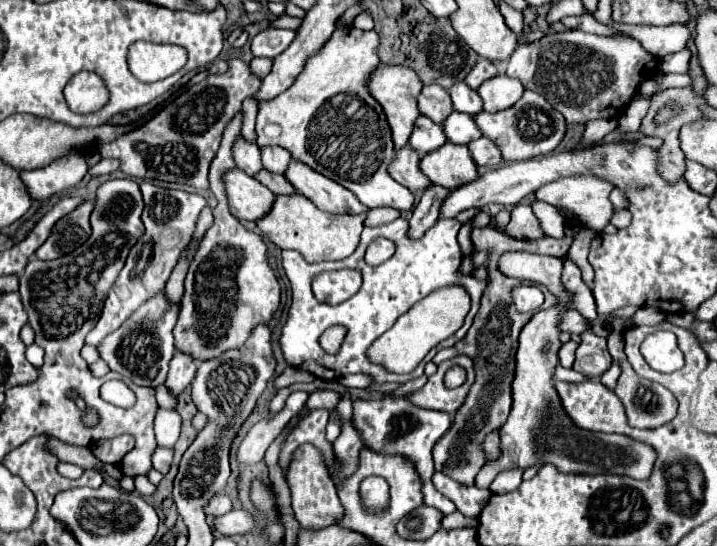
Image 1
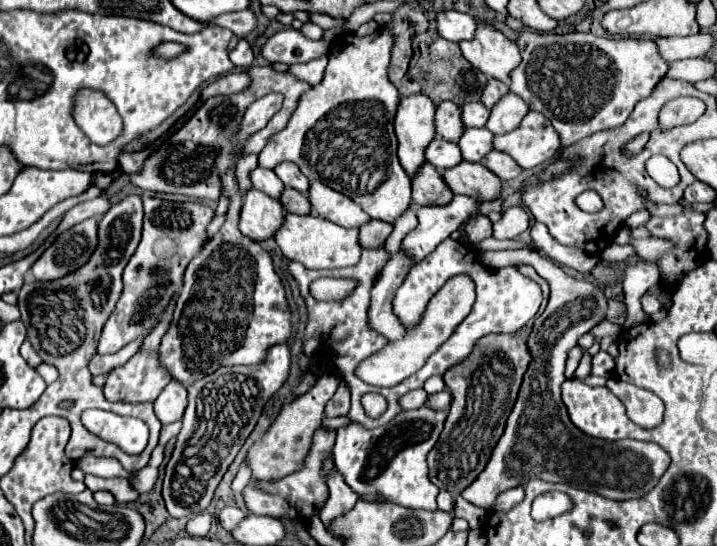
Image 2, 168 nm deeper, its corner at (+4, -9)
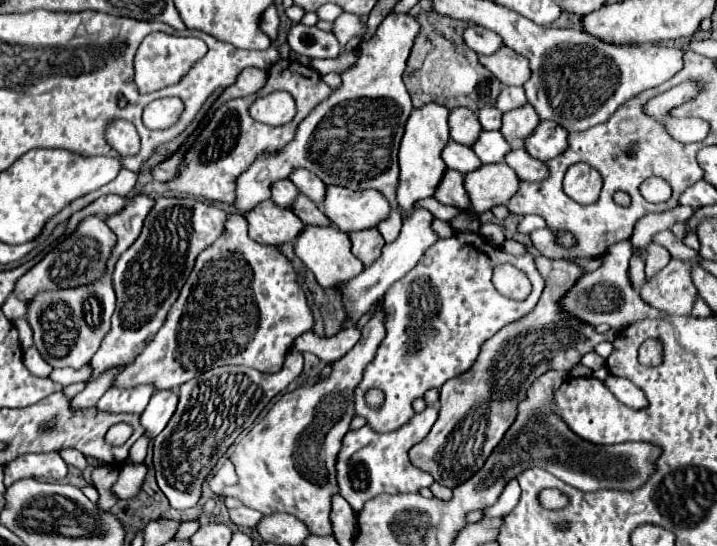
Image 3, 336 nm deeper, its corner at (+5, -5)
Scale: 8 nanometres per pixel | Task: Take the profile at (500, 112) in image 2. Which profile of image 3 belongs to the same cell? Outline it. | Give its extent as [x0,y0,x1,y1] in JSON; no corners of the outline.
[500,104,538,148]

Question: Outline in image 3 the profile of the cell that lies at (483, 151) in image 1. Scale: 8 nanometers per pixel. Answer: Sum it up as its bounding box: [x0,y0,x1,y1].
[504,150,546,182]

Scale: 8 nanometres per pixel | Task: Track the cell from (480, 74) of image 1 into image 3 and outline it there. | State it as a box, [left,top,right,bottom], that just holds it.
[496,86,526,112]

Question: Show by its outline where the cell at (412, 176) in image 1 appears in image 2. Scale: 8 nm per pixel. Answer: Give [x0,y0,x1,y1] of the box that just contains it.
[411,162,455,206]

